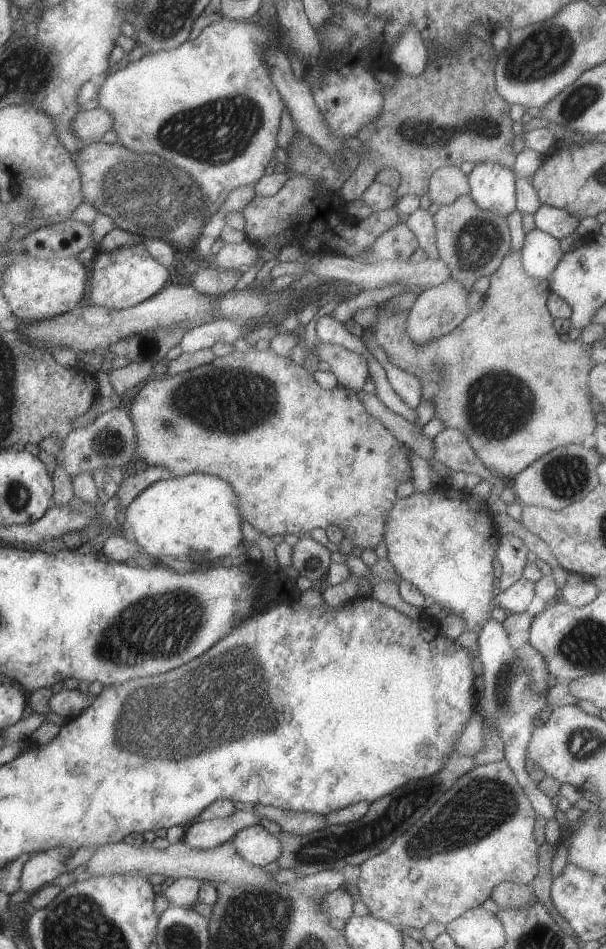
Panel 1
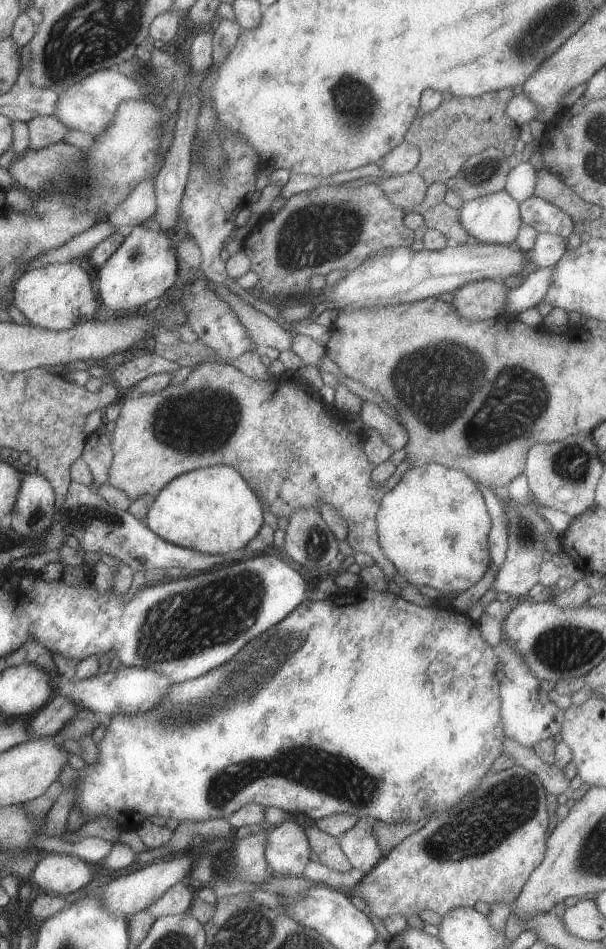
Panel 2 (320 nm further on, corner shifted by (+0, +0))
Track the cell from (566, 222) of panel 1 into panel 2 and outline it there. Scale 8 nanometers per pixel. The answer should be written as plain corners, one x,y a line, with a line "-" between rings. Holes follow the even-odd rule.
535,194
519,203
520,221
537,233
551,233
564,239
572,234
574,224
558,206

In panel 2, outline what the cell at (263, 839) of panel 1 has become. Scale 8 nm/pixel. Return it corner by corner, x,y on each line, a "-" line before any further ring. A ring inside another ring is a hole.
283,821
278,826
273,826
266,834
264,857
268,868
275,876
301,876
304,868
309,864
310,846
305,831
293,821

